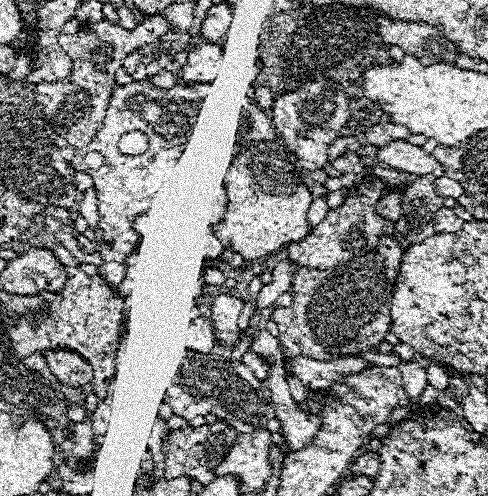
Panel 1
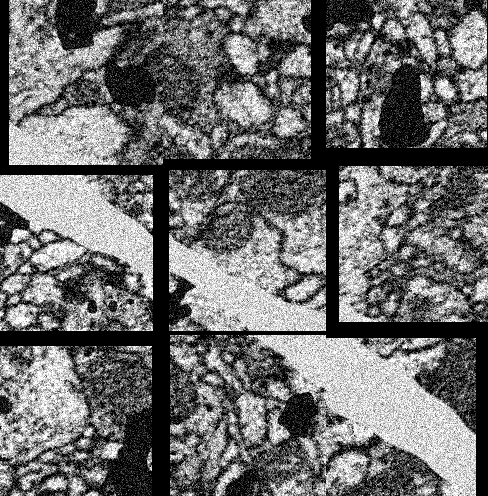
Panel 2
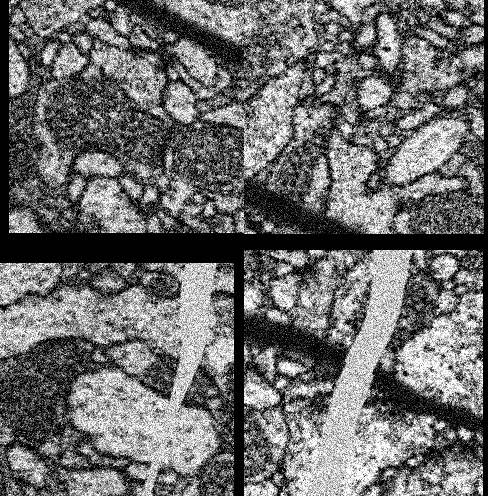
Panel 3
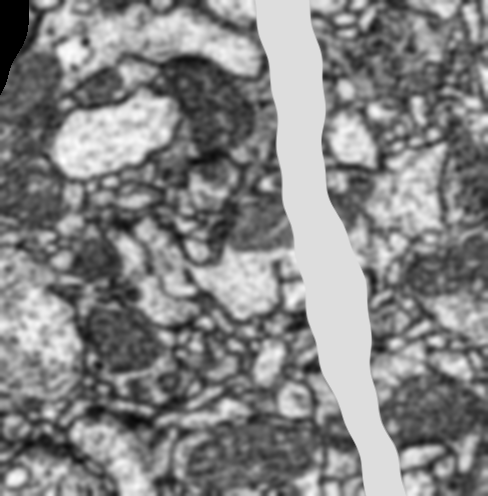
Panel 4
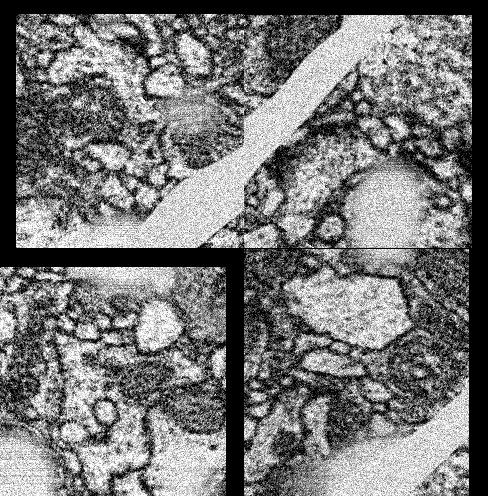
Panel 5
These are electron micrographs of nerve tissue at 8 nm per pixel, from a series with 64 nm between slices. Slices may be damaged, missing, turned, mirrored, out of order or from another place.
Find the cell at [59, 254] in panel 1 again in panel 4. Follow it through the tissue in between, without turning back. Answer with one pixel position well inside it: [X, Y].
[436, 342]

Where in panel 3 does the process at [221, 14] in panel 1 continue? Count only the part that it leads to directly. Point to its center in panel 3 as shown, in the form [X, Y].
[456, 97]

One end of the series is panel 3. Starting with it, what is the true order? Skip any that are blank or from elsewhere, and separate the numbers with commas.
3, 4, 5, 1, 2

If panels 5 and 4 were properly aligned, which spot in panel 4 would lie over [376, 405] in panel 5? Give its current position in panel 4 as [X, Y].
[67, 240]

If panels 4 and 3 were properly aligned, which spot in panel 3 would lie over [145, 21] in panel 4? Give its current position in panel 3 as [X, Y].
[123, 305]

